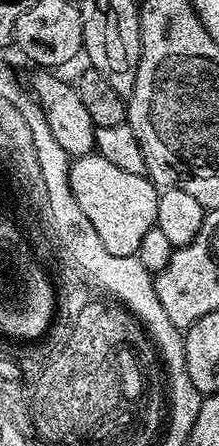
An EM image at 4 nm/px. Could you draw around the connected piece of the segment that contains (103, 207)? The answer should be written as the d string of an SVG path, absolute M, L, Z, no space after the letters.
M98 154L80 156L70 161L69 186L85 218L93 222L93 230L97 230L97 238L101 238L105 250L109 250L109 254L134 257L141 246L141 238L145 238L145 234L155 227L160 189L147 176L120 170Z

